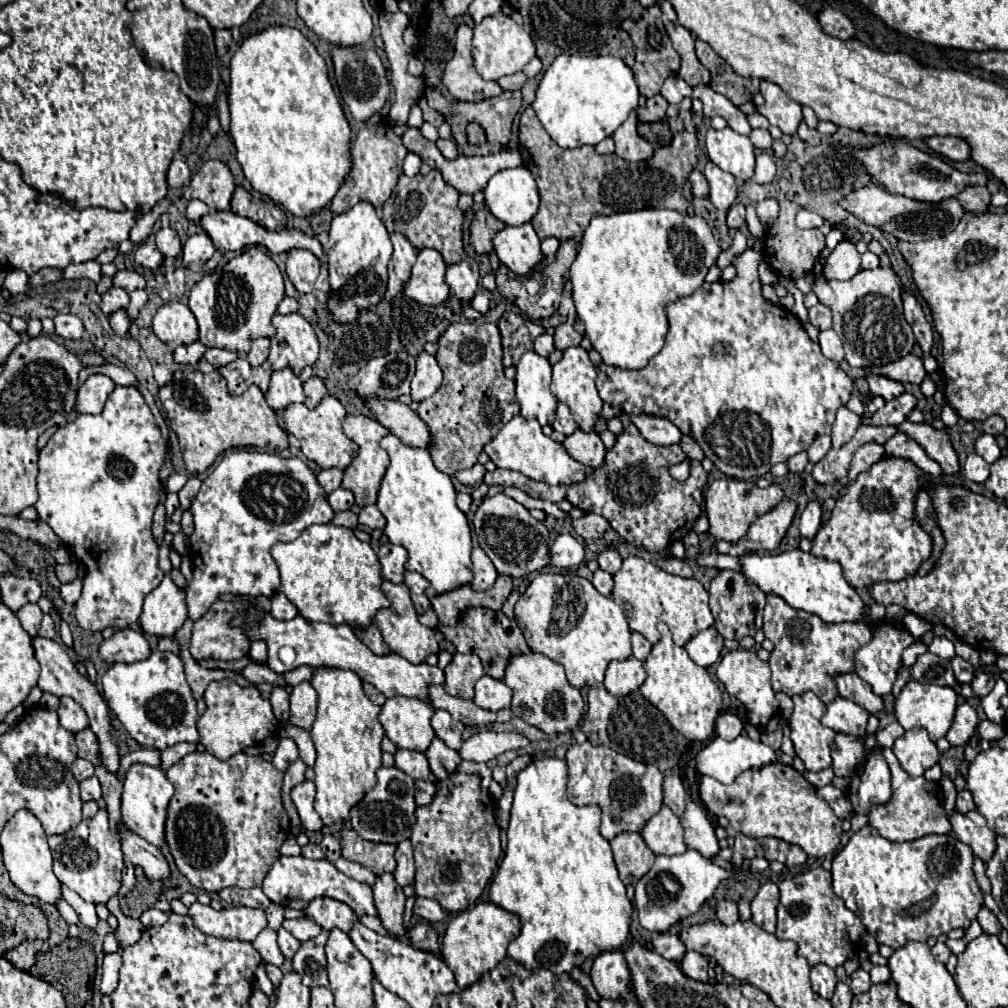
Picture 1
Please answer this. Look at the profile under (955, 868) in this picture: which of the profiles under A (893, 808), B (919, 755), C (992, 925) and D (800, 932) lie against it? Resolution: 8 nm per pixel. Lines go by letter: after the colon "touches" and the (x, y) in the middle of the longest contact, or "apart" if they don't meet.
A: touches (906, 840)
B: apart
C: touches (978, 910)
D: touches (845, 903)

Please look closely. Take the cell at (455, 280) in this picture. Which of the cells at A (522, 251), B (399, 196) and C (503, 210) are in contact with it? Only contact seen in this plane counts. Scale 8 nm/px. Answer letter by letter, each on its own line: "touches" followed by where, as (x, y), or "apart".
A: apart
B: touches (457, 262)
C: apart

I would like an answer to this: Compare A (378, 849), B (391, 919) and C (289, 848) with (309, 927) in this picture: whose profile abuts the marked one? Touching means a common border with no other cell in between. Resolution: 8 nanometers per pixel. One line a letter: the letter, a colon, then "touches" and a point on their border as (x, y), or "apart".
A: apart
B: apart
C: apart

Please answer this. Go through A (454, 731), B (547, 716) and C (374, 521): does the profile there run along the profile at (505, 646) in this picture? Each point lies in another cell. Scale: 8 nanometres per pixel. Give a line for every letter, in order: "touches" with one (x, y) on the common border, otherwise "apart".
A: apart
B: touches (509, 661)
C: apart

